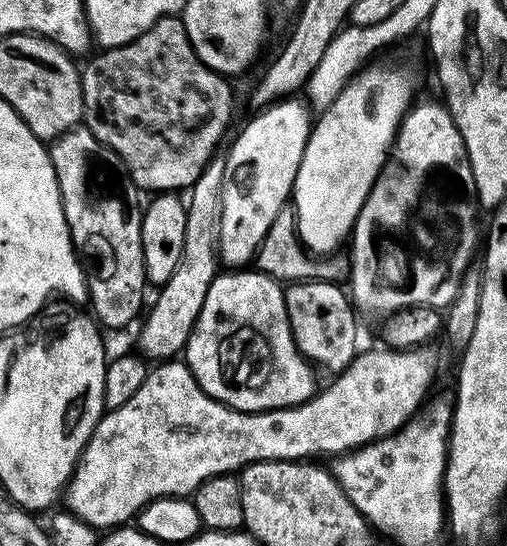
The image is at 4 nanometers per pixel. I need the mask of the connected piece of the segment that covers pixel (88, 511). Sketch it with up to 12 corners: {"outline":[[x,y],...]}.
{"outline":[[429,346],[358,351],[310,400],[240,412],[158,363],[69,478],[98,530],[264,460],[413,419]]}

